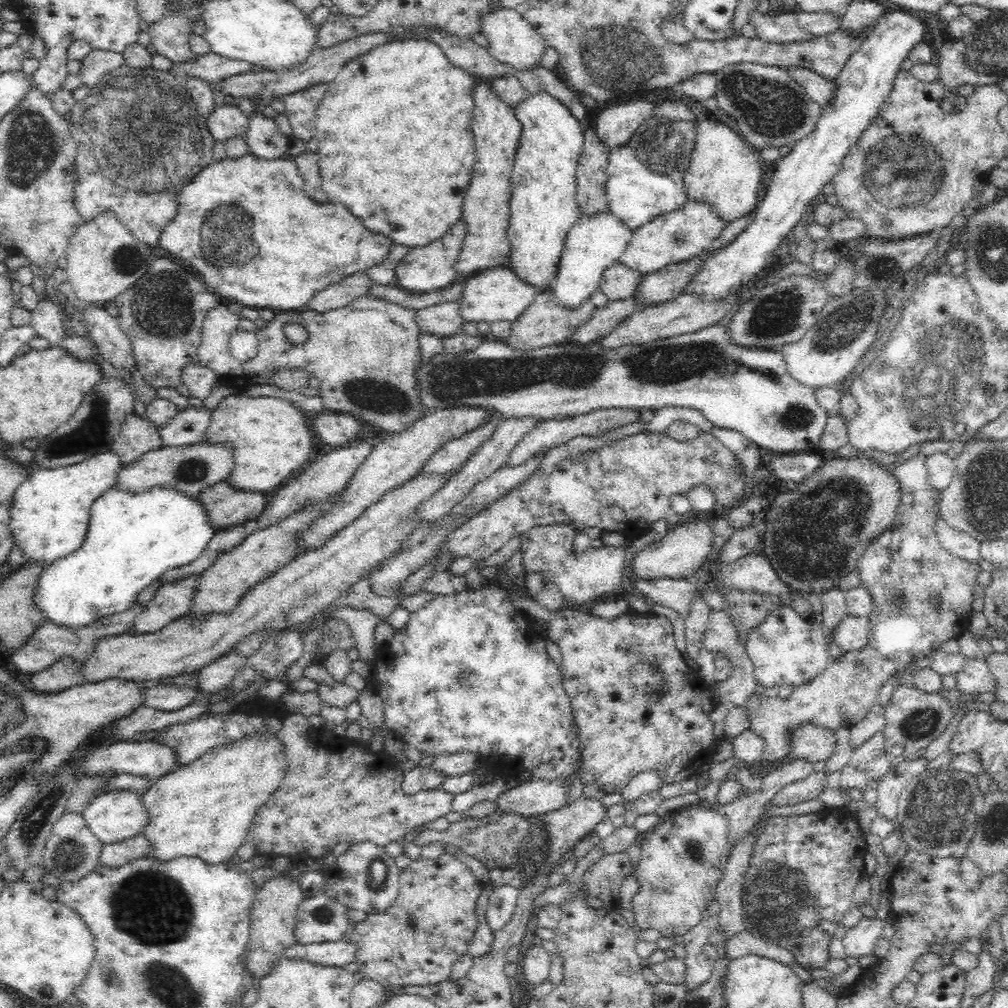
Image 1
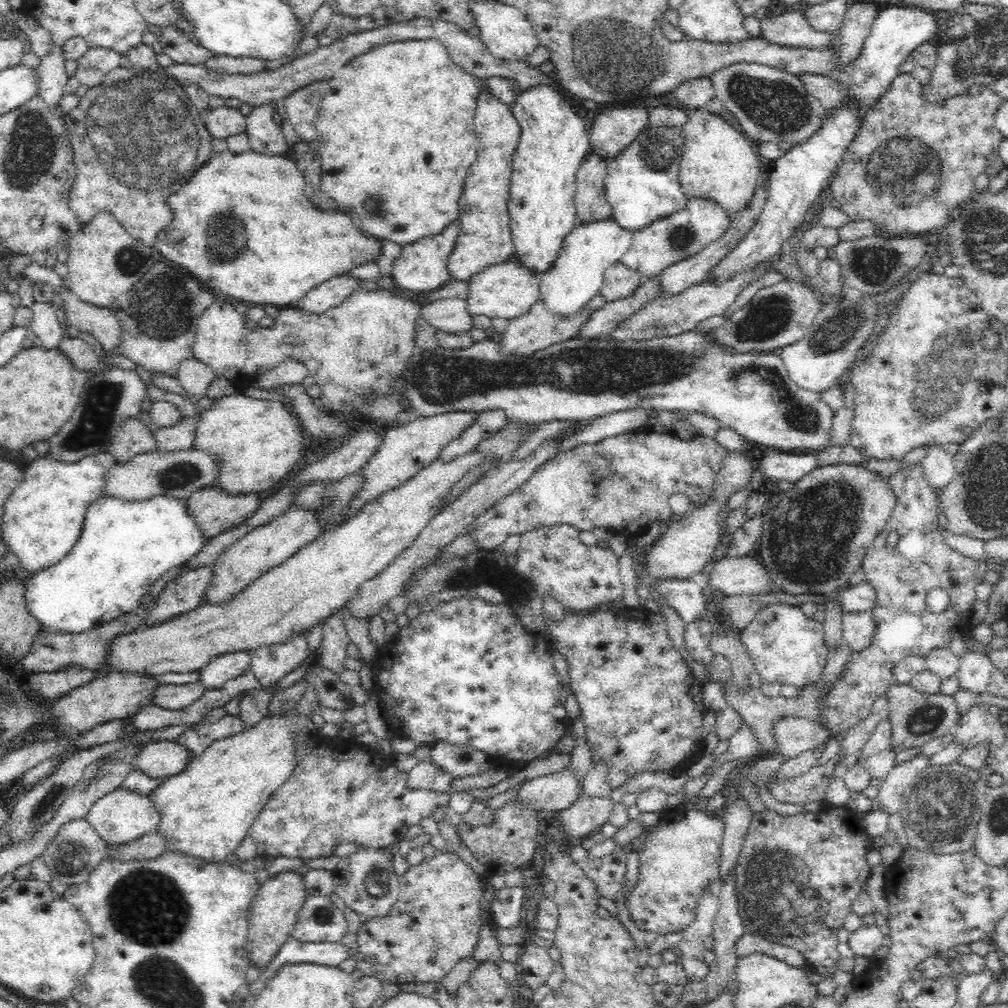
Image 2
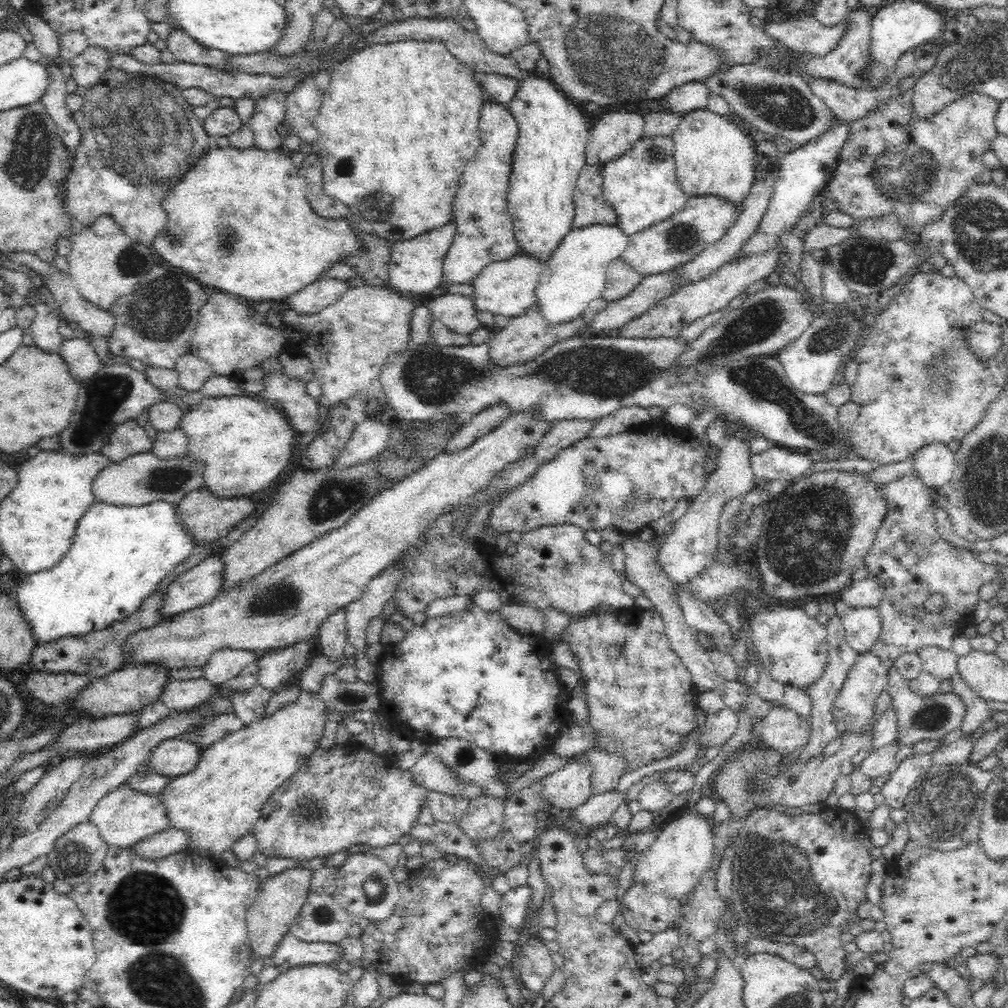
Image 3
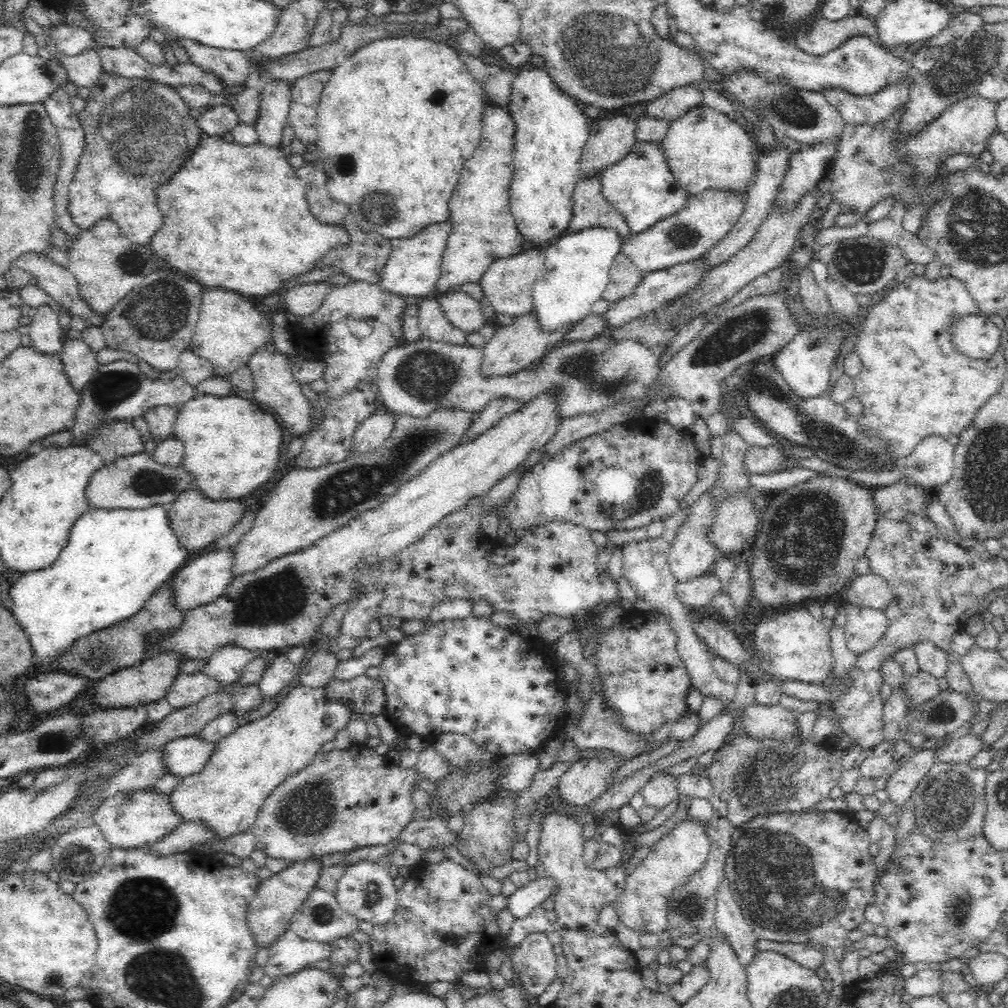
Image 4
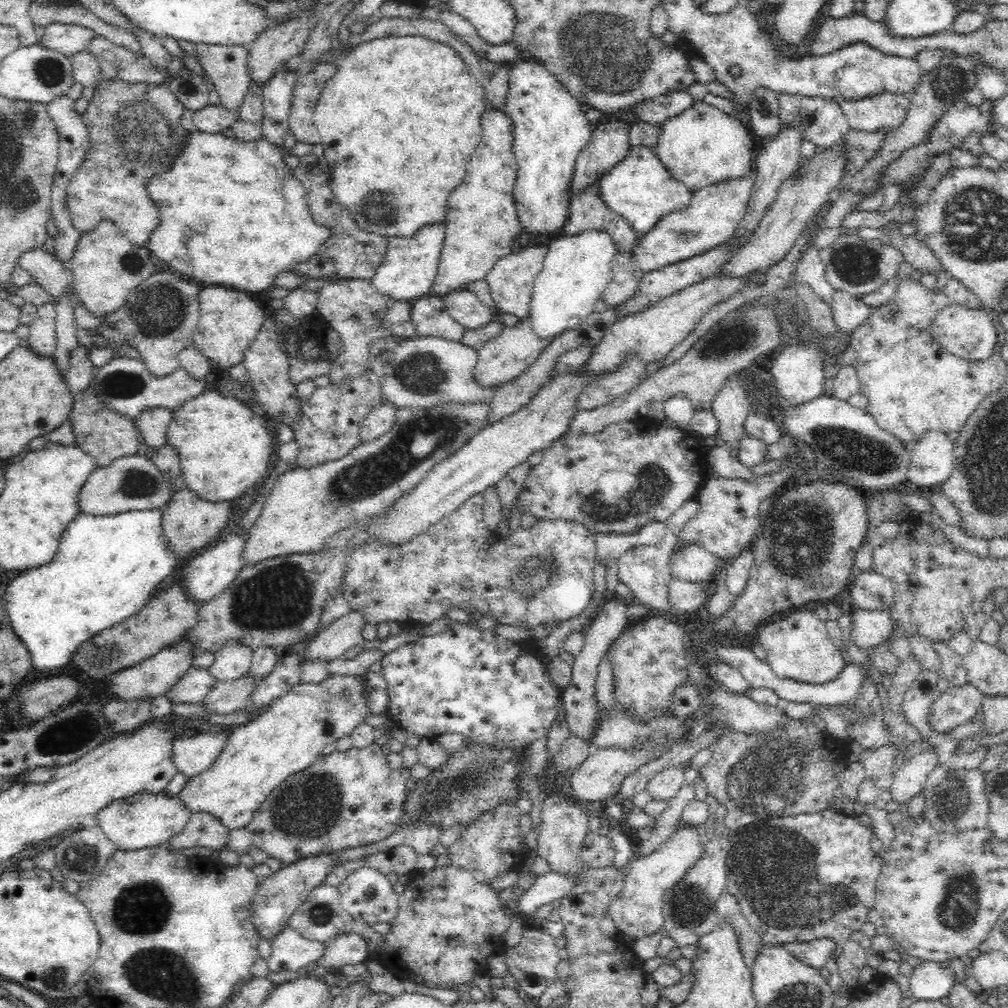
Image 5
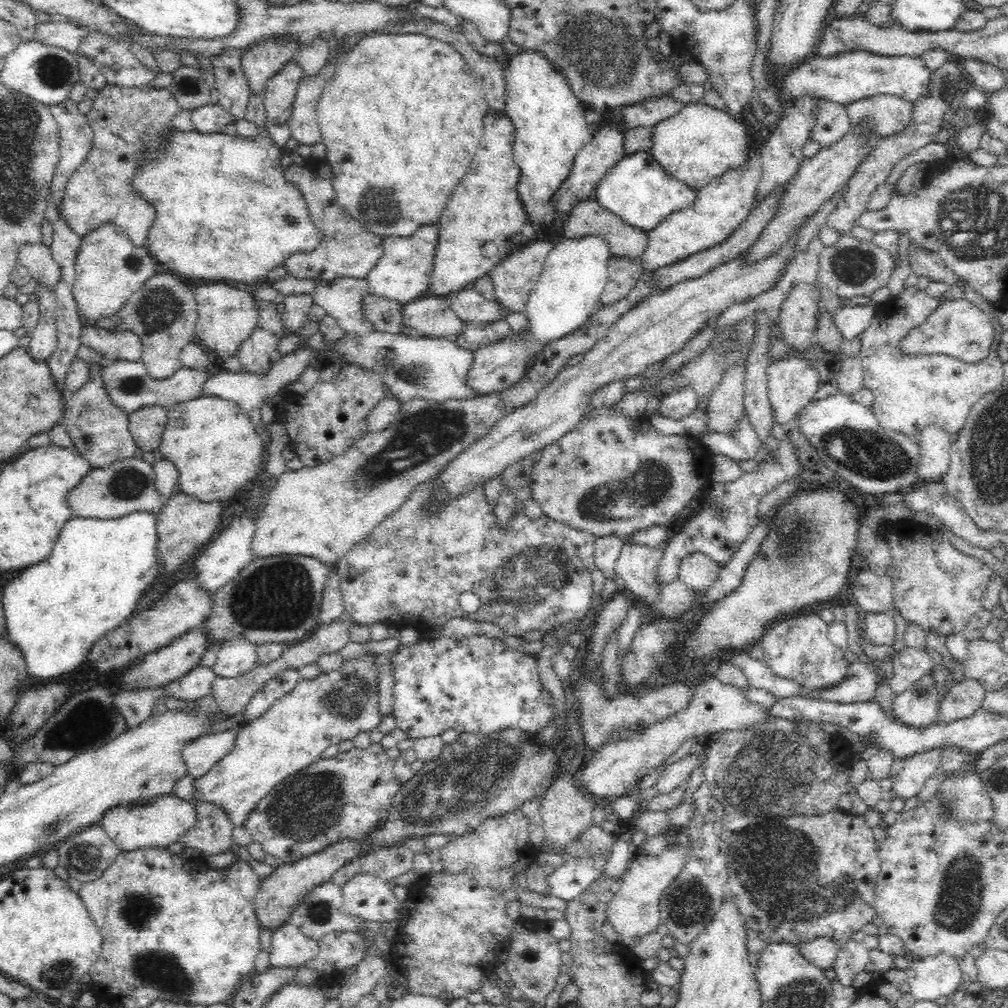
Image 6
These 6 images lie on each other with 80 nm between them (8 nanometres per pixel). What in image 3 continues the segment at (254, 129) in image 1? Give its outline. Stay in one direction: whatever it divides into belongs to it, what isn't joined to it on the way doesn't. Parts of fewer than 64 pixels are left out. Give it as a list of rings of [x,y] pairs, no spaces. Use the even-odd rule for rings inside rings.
[[[271,89],[256,102],[254,116],[248,120],[248,127],[254,133],[254,144],[262,150],[274,150],[282,146],[283,138],[278,128],[287,125],[285,112],[287,94],[281,89]]]

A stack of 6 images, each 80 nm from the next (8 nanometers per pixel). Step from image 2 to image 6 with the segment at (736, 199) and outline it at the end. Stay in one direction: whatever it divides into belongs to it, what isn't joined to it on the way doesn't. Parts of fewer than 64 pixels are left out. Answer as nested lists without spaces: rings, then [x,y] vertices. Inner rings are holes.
[[[704,102],[689,103],[651,127],[648,151],[662,169],[697,191],[714,177],[742,164],[748,154],[748,142],[742,123],[734,115]]]

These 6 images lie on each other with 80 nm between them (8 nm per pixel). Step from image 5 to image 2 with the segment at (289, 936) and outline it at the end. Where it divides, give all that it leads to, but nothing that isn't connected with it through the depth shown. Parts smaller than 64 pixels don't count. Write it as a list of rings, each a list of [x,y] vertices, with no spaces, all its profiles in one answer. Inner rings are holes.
[[[290,936],[270,964],[261,970],[260,978],[243,990],[243,993],[257,997],[266,987],[267,981],[284,965],[307,963],[338,967],[349,956],[349,950],[342,943],[302,943]]]

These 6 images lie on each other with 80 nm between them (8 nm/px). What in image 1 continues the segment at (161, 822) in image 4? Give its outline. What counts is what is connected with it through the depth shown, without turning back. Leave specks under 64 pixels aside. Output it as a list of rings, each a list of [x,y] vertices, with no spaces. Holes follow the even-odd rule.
[[[108,790],[98,795],[81,814],[86,826],[100,842],[114,844],[142,835],[150,824],[150,811],[139,794],[127,790]]]

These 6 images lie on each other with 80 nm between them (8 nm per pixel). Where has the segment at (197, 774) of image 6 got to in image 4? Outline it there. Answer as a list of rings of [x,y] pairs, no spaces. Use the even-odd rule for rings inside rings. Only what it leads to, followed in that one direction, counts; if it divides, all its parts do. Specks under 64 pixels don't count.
[[[196,736],[171,740],[164,746],[164,763],[168,765],[168,772],[182,778],[200,772],[216,752],[216,744]]]

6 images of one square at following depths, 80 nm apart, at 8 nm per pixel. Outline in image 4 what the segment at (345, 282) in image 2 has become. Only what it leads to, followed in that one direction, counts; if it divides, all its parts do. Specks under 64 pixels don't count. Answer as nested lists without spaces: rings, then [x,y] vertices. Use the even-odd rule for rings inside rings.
[[[325,281],[288,288],[282,293],[286,304],[285,311],[303,318],[311,315],[319,307],[330,287],[332,285]]]

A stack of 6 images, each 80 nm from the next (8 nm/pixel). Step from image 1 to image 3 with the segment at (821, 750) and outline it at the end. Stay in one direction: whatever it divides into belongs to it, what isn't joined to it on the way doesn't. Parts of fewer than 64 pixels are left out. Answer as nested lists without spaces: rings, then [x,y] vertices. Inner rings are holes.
[[[783,705],[772,707],[764,718],[751,718],[751,731],[759,743],[766,743],[781,753],[792,753],[809,740],[810,722],[808,718],[800,717],[797,712]]]

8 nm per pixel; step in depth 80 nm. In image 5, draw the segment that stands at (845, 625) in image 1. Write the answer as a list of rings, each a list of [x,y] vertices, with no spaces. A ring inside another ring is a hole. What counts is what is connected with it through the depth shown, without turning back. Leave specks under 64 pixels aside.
[[[849,609],[852,620],[851,642],[858,648],[866,650],[890,642],[894,630],[889,610]]]

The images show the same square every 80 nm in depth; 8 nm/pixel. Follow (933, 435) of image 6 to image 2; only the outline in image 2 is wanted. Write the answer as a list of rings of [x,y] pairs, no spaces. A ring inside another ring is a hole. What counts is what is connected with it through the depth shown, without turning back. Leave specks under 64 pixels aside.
[[[932,446],[926,450],[924,458],[919,462],[926,483],[937,491],[944,488],[955,476],[955,463],[952,454],[948,454],[944,446]]]

